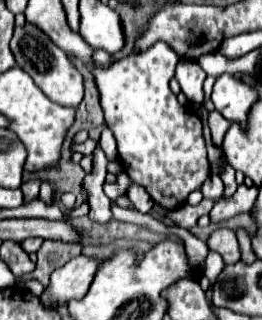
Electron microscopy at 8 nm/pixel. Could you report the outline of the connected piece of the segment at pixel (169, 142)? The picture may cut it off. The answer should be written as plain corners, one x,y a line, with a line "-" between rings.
158,41
150,49
132,53
108,69
92,65
106,125
118,141
124,171
148,191
154,203
168,211
186,203
186,197
210,175
202,121
192,109
180,105
170,91
170,79
178,61
180,55
170,45

